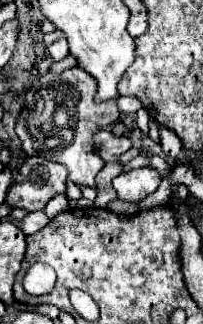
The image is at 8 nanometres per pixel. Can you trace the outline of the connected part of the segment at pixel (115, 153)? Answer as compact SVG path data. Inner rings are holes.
M104 131L100 147L96 151L106 163L110 163L110 161L116 161L130 147L132 147L132 143L130 143L130 139L126 135L114 135L114 133Z

